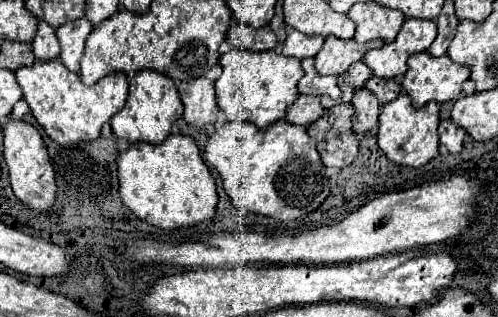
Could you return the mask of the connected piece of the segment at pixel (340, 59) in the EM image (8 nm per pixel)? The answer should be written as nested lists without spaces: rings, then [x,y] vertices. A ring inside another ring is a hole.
[[[327,36],[323,48],[315,56],[315,68],[319,74],[343,74],[353,62],[361,60],[363,54],[371,48],[381,48],[383,40],[371,40],[365,44],[357,44],[355,40],[341,40],[335,36]]]

